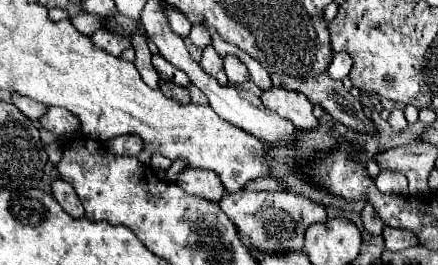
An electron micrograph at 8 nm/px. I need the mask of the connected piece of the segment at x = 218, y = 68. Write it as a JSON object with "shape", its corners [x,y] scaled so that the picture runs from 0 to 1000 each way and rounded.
{"shape":[[[473,170],[473,177],[463,185],[463,215],[459,215],[454,245],[459,245],[459,260],[463,260],[468,275],[477,275],[482,291],[491,291],[491,298],[500,306],[500,321],[518,328],[518,291],[514,291],[514,275],[509,275],[505,208],[491,192],[486,170]]]}

